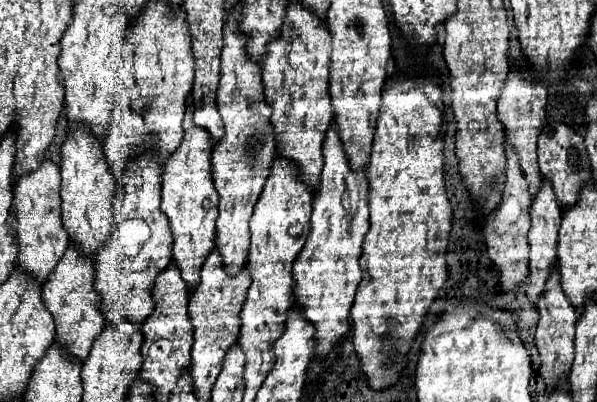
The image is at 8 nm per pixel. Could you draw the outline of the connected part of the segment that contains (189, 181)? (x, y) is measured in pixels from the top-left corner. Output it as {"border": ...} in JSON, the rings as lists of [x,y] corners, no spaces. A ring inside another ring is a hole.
{"border":[[[192,98],[188,100],[188,110],[184,114],[184,138],[180,148],[168,158],[162,174],[162,212],[168,216],[172,230],[172,262],[178,266],[188,290],[194,292],[200,282],[200,270],[208,258],[208,250],[214,248],[214,222],[218,218],[218,194],[212,186],[210,156],[212,146],[204,128],[192,122]]]}

